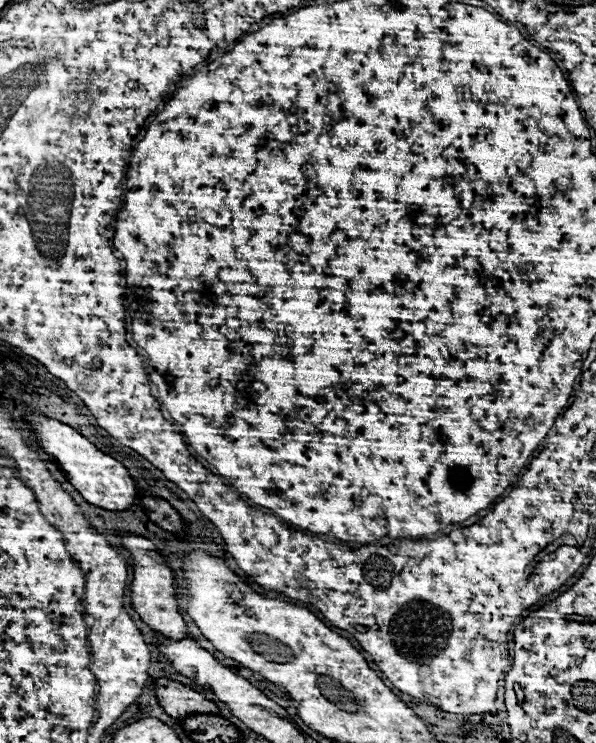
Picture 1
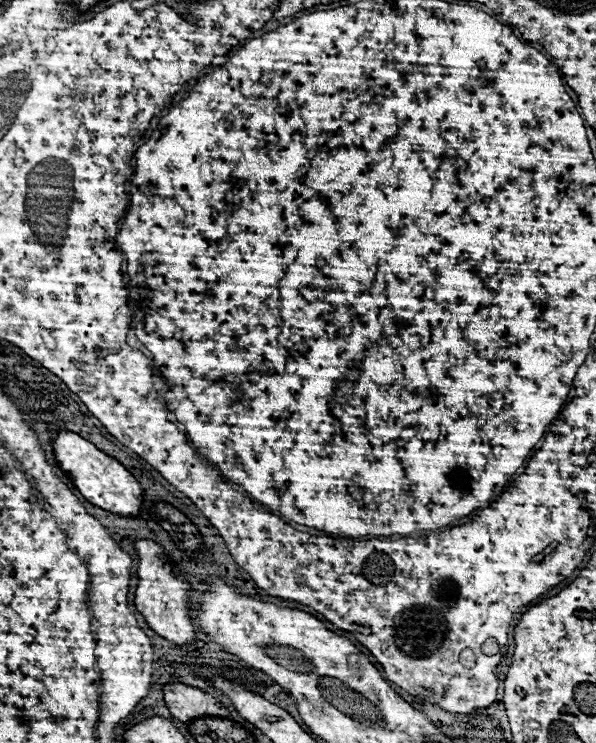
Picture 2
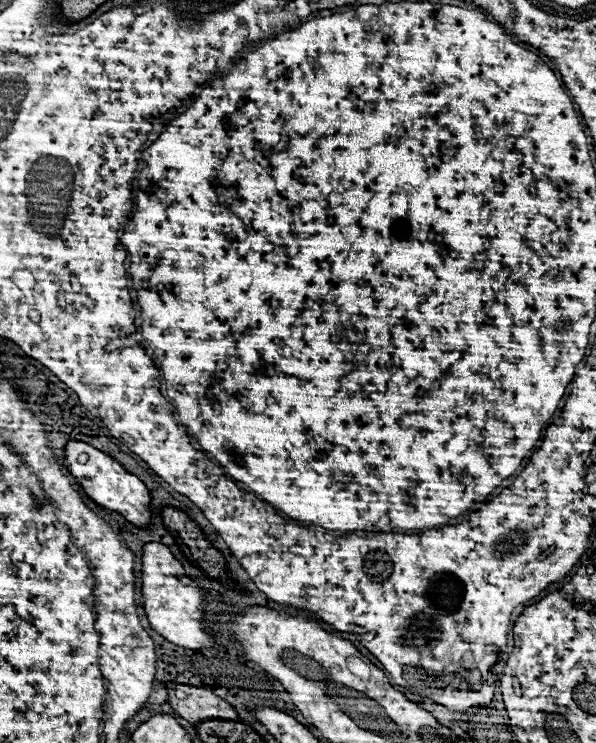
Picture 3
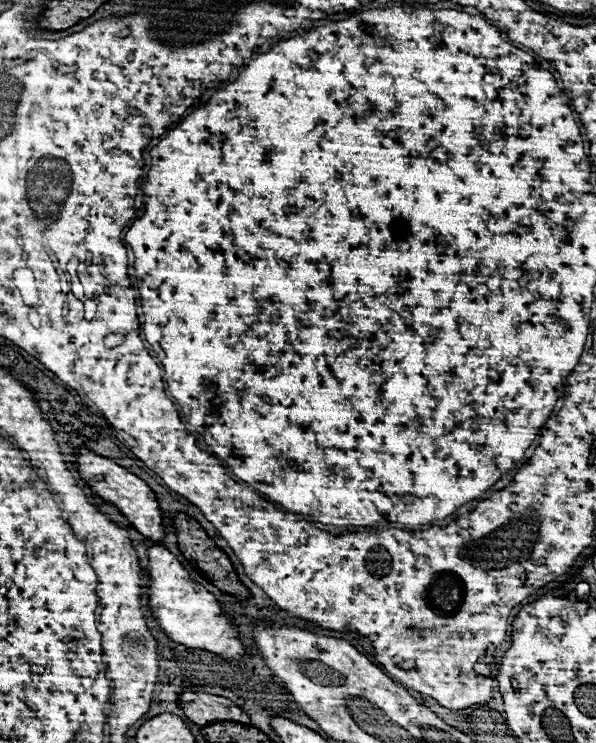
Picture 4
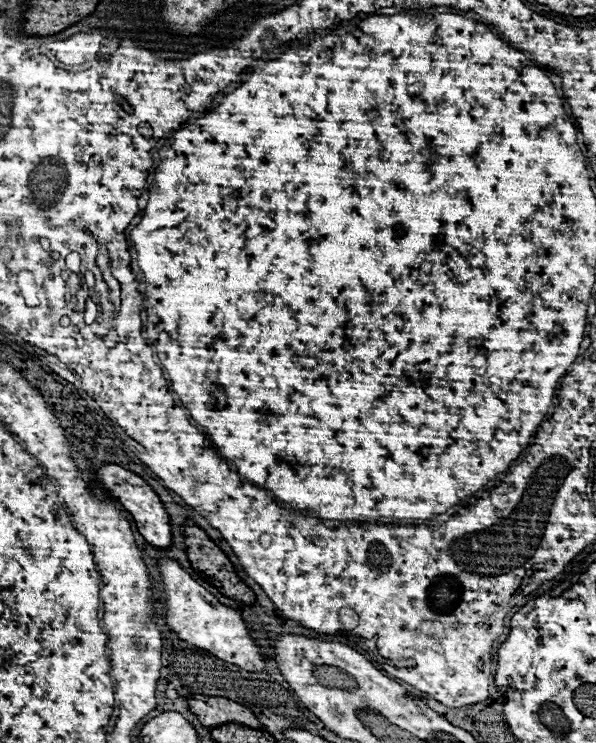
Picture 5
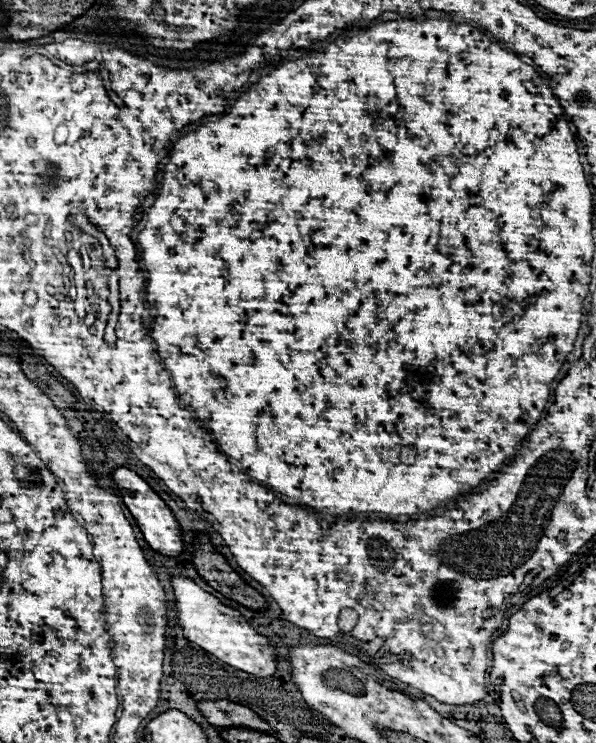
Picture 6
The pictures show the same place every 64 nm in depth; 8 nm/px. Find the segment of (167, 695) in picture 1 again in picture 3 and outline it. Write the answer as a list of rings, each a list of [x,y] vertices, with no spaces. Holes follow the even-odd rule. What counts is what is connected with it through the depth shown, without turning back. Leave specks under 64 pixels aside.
[[[178,684],[176,688],[168,690],[168,702],[178,716],[182,716],[184,720],[188,720],[192,724],[204,722],[208,718],[238,720],[236,710],[206,688]]]

